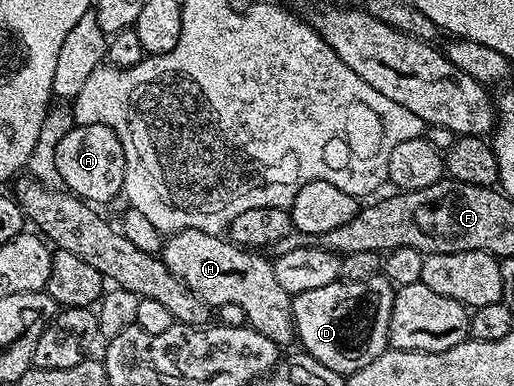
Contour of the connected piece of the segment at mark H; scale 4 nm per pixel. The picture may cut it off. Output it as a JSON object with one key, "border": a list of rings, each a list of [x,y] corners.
{"border":[[[179,230],[170,233],[164,239],[164,245],[159,257],[165,262],[171,273],[178,278],[210,308],[216,308],[223,304],[239,304],[245,313],[245,321],[253,329],[263,332],[267,340],[271,340],[279,348],[285,348],[290,341],[294,341],[293,332],[293,299],[290,294],[275,280],[272,261],[261,252],[247,250],[243,246],[237,246],[230,242],[228,237],[208,234],[202,230]]]}

